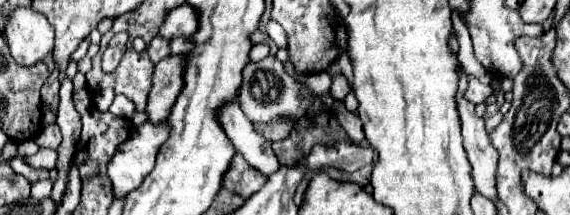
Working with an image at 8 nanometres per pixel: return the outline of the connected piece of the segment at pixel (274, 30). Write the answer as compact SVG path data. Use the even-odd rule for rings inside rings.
M270 20L268 22L266 33L279 48L287 48L287 35L276 21Z

